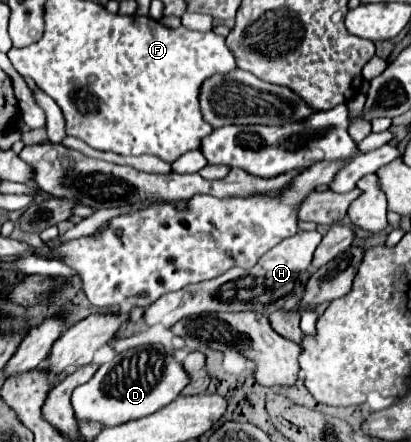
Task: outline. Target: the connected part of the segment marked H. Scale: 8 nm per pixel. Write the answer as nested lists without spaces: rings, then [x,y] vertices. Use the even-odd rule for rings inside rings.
[[[297,232],[295,236],[289,236],[281,240],[275,248],[265,252],[259,262],[249,268],[231,268],[223,276],[191,284],[179,292],[169,292],[155,300],[151,308],[145,312],[145,324],[163,324],[165,328],[171,328],[177,320],[201,312],[241,312],[241,310],[253,310],[253,312],[273,312],[277,308],[283,308],[285,298],[301,296],[303,284],[307,284],[311,276],[311,260],[313,252],[321,242],[319,232]]]

